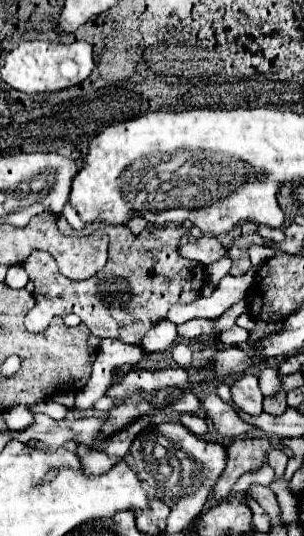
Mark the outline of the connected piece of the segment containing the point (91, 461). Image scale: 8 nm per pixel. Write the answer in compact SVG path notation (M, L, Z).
M76 444L76 452L82 456L82 464L86 468L86 472L94 472L94 474L104 474L110 470L110 466L116 462L116 458L106 456L104 452L98 452L94 448L88 448L84 444Z

